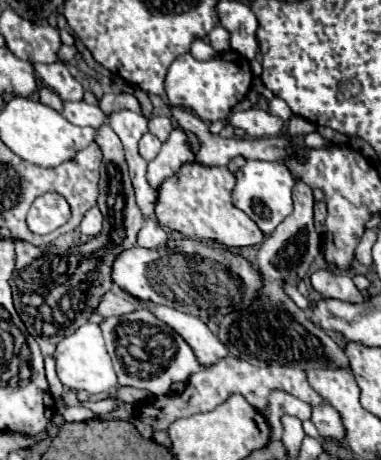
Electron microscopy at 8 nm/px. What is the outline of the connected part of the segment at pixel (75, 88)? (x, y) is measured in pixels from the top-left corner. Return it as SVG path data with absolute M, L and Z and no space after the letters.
M62 61L50 65L36 63L34 67L43 84L52 87L64 101L80 101L84 97L84 87L70 75Z

